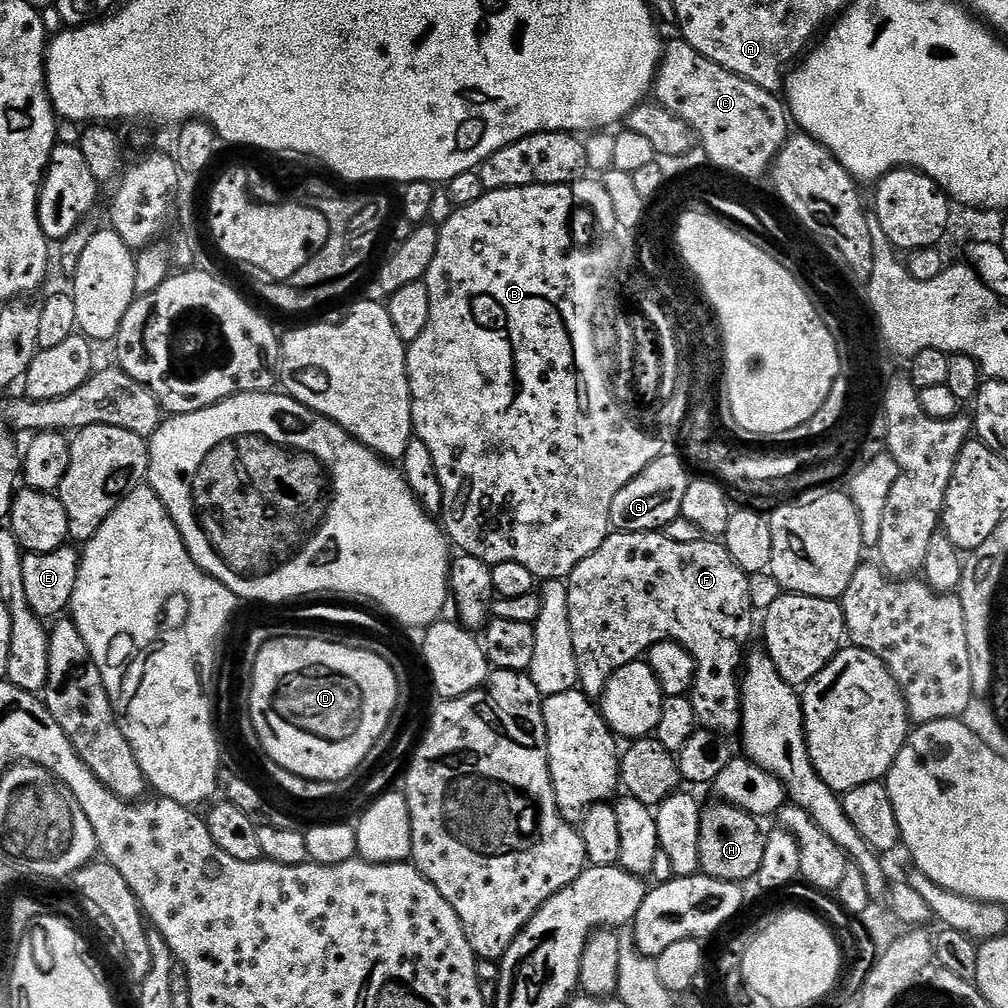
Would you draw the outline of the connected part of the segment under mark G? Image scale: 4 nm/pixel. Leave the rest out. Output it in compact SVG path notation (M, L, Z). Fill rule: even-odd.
M661 454L654 462L650 462L650 466L646 466L646 470L642 470L642 474L638 474L638 478L626 482L626 486L618 490L618 495L614 497L610 506L610 518L615 531L659 532L679 518L682 498L686 498L690 473L689 465L679 455L676 456Z

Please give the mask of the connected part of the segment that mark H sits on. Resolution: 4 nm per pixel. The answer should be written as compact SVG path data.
M715 802L700 813L700 833L698 834L698 858L700 872L722 882L743 885L744 880L755 881L762 866L765 829L760 829L761 821L734 806Z

